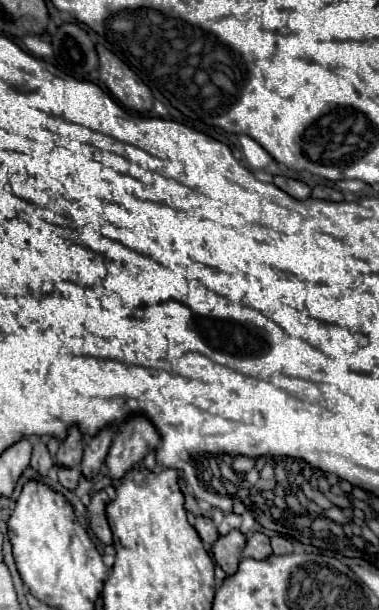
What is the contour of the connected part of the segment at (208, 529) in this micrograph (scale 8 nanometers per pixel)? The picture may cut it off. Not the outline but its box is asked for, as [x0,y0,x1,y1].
[193,516,219,546]

